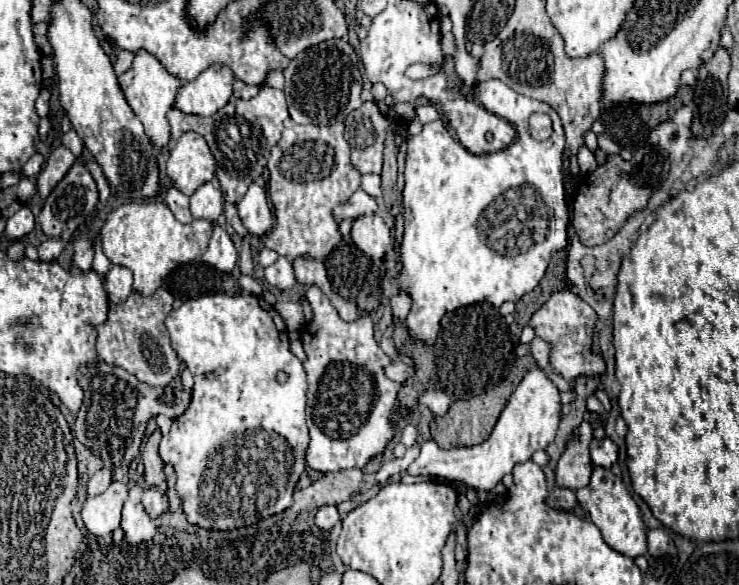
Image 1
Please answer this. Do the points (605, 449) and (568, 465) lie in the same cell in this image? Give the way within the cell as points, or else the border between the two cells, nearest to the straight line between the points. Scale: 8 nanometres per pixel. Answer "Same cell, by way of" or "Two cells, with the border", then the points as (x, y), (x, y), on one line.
Two cells, with the border (593, 438), (589, 446), (589, 452), (590, 457), (592, 458), (593, 466)

